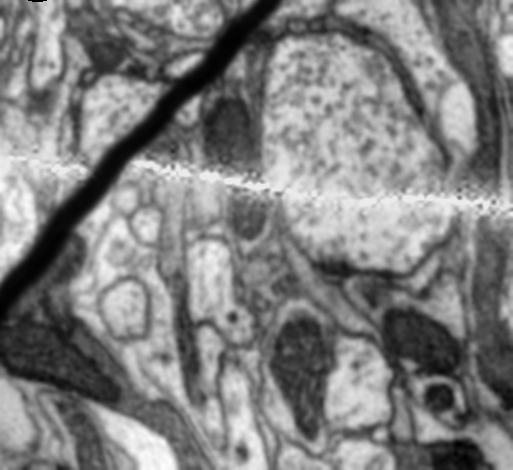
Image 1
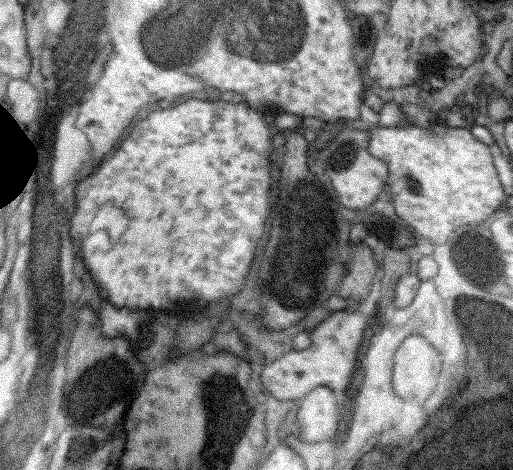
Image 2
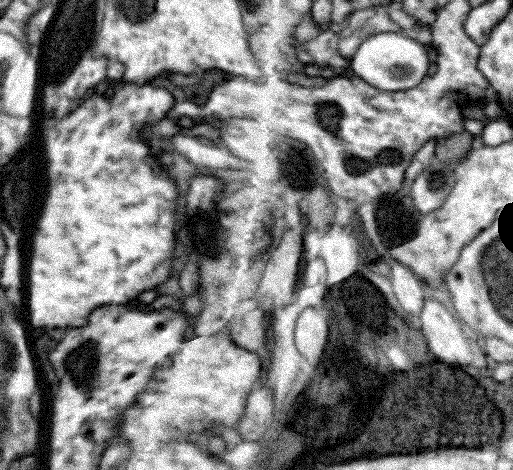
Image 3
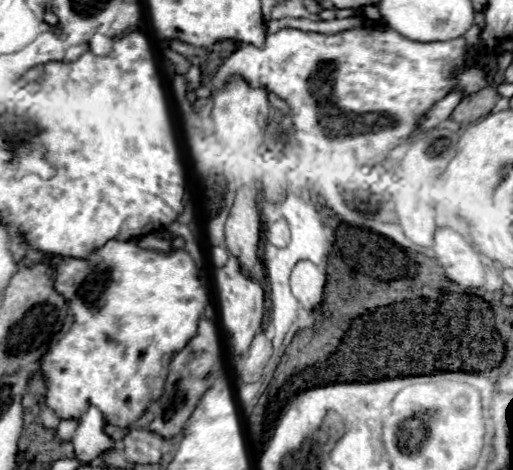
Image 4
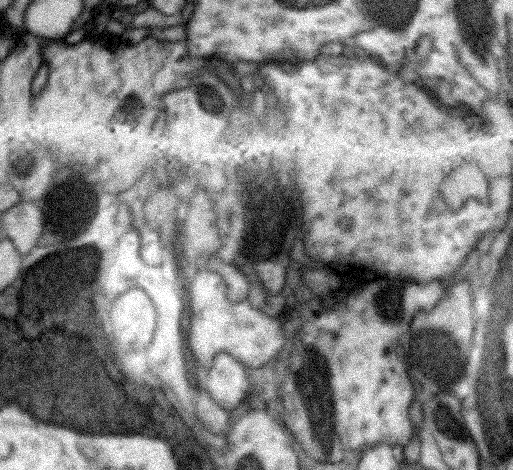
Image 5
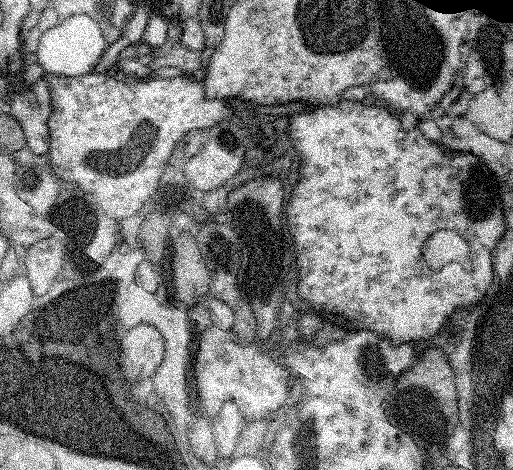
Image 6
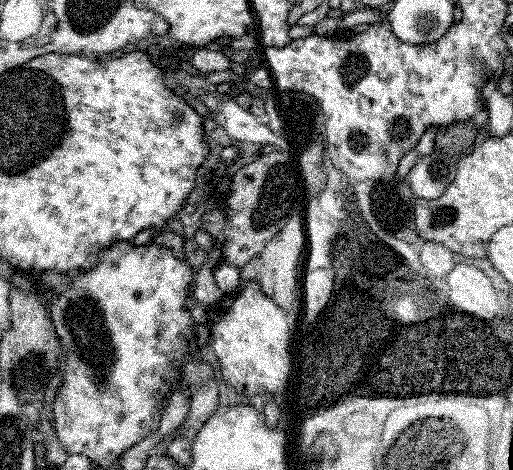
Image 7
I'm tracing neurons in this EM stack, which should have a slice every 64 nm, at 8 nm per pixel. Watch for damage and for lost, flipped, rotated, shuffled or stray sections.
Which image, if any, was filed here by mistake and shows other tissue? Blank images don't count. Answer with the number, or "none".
none

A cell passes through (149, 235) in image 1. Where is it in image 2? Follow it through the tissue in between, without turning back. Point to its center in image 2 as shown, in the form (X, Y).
(407, 288)

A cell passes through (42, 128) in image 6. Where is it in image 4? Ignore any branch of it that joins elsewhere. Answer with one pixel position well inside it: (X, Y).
(440, 111)

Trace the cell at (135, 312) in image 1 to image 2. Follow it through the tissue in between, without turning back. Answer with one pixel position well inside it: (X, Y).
(415, 367)

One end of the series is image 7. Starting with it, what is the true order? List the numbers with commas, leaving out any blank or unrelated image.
7, 3, 4, 6, 5, 2, 1

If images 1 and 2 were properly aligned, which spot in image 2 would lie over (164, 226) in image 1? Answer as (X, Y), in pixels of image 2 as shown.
(393, 291)

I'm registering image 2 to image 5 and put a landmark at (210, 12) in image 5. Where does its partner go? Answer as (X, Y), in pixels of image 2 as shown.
(348, 76)

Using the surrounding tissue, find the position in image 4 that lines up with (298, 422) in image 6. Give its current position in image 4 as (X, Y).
(200, 327)

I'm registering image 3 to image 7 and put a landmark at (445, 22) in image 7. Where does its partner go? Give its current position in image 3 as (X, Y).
(420, 66)

